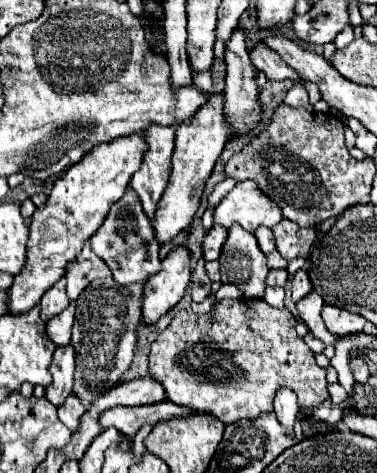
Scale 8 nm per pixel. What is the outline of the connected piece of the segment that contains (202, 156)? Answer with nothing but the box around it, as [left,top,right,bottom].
[152,93,228,245]

